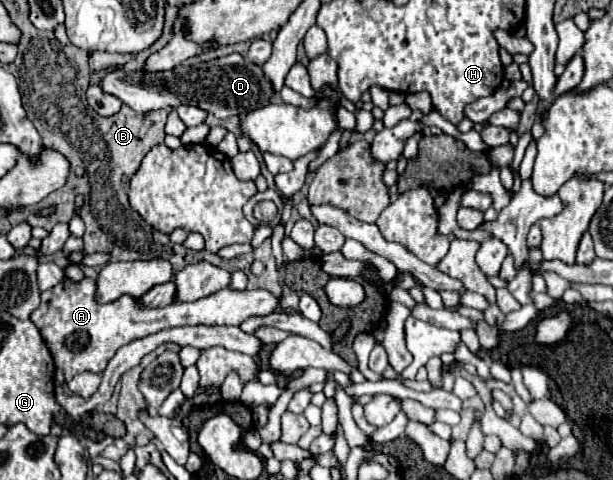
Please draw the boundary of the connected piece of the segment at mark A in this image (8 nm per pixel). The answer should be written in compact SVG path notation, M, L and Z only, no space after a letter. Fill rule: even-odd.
M83 278L79 282L61 280L61 284L57 284L55 288L41 292L41 304L31 312L31 320L39 328L53 356L55 368L59 368L65 374L65 382L69 382L75 374L85 370L101 374L115 352L137 338L145 338L173 326L239 326L249 316L271 314L277 308L277 302L279 298L269 290L259 288L235 292L231 288L225 288L197 302L173 302L165 308L143 308L133 296L121 296L113 302L101 304L95 300L95 280Z

